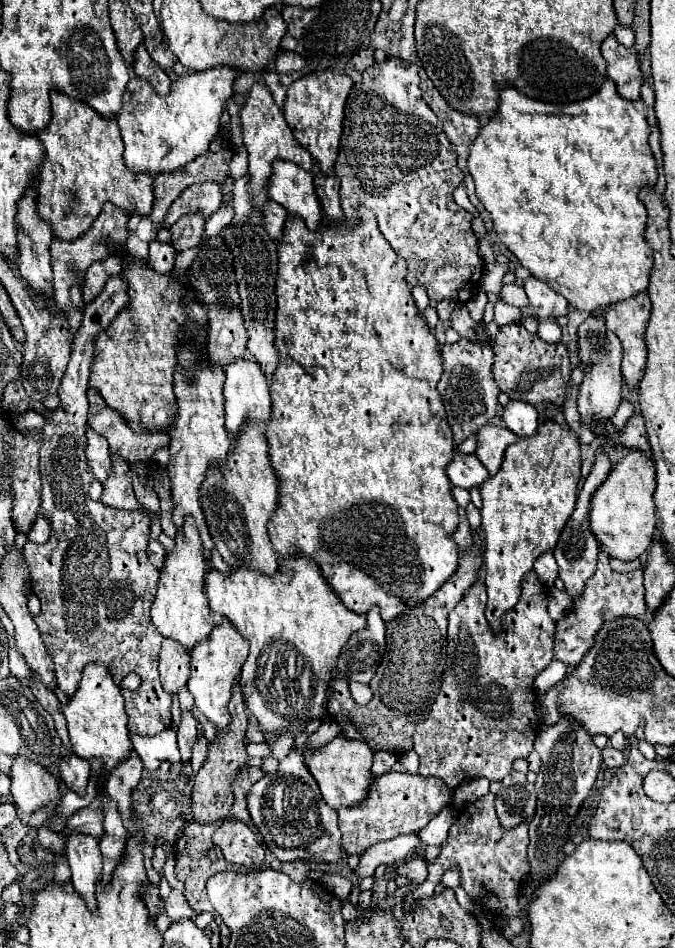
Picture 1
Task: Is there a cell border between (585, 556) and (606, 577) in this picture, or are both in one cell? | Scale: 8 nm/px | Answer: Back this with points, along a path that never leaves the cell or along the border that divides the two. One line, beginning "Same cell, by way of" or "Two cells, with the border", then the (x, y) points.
Two cells, with the border (574, 600), (577, 600), (580, 594), (583, 594), (586, 582), (589, 581), (592, 574), (596, 571), (598, 554), (601, 551)

